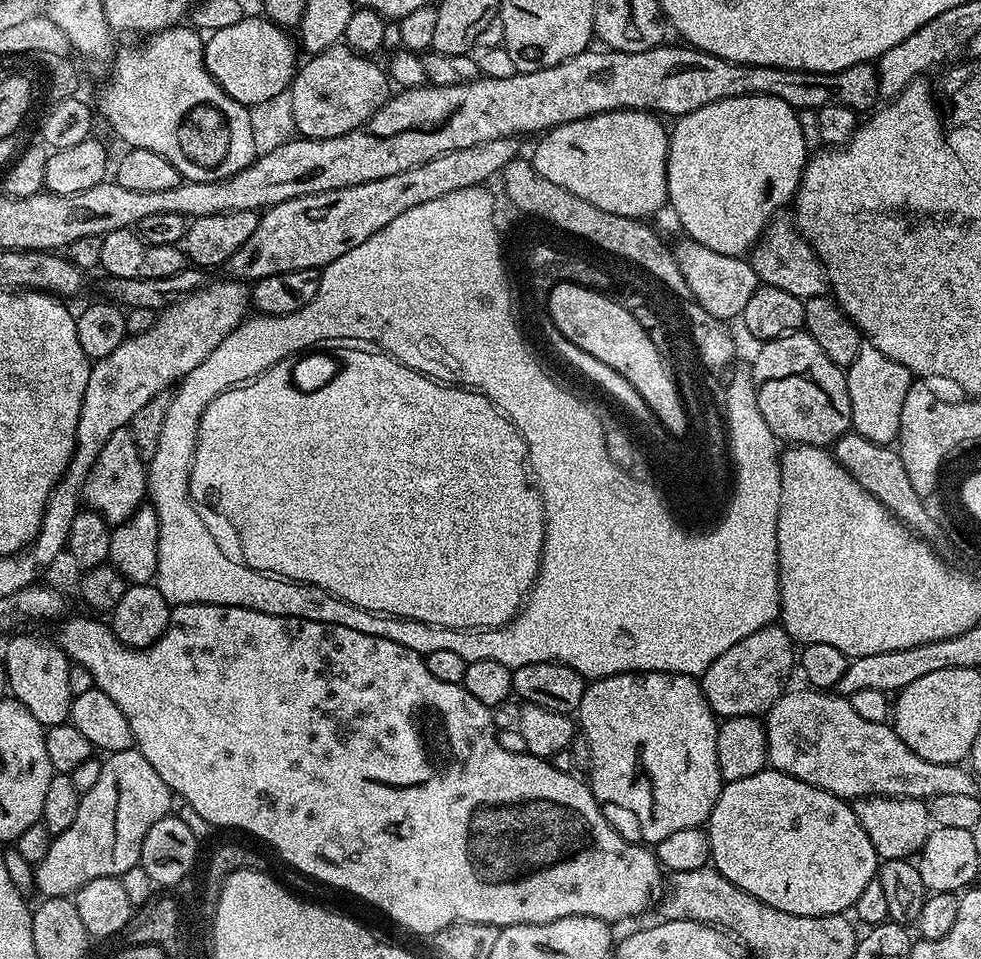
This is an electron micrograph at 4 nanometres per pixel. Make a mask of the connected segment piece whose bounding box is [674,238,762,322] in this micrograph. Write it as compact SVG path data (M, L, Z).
M684 238L681 241L680 245L675 245L674 253L693 298L720 321L732 322L735 316L737 319L743 313L746 302L750 302L762 284L751 263L738 256L718 254L718 250L710 250L694 240Z

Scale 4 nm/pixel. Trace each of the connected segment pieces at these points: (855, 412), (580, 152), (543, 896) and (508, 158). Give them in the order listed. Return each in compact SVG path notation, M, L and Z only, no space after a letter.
M865 342L858 350L858 358L846 369L850 390L851 431L875 444L895 445L900 439L902 405L906 393L914 383L914 374L902 362L894 362L873 344Z
M616 108L612 112L599 112L569 124L550 128L539 137L536 149L530 154L534 170L568 190L578 198L593 203L611 214L624 215L640 220L652 216L660 207L668 204L668 137L669 129L659 115L643 108Z
M178 604L172 609L168 629L164 631L162 638L158 638L158 642L154 642L149 648L139 649L127 648L112 633L111 627L105 621L104 624L100 621L103 619L93 618L91 615L88 615L89 617L71 616L69 615L59 625L59 627L61 626L60 633L55 633L54 636L56 643L68 655L71 663L86 666L86 670L90 670L90 674L94 674L96 687L101 688L106 694L110 694L110 699L117 704L118 710L122 710L122 714L126 714L126 722L130 722L135 747L146 758L146 762L150 762L150 766L154 766L154 770L158 770L162 782L166 782L166 786L172 789L173 793L183 803L189 804L194 810L198 810L198 814L202 814L202 818L206 818L209 824L213 826L221 824L224 828L245 828L250 835L265 840L284 859L283 863L287 867L295 869L301 876L311 877L324 886L329 884L332 888L341 888L342 891L349 892L352 896L361 896L366 903L373 904L380 912L385 912L394 923L401 924L402 927L409 928L412 932L421 932L422 935L431 937L438 930L457 922L478 922L479 924L488 924L499 930L515 924L545 924L546 922L554 922L558 918L570 918L571 916L589 916L590 918L615 922L615 920L628 920L631 916L646 911L648 903L652 900L652 895L654 895L653 900L657 895L656 887L660 884L662 869L660 863L656 861L655 851L639 846L640 848L634 849L633 852L628 852L627 842L616 833L615 826L604 817L605 809L585 781L583 784L582 781L575 780L575 778L580 778L577 778L572 772L558 770L547 759L529 756L523 750L511 752L510 749L503 748L500 745L499 738L496 737L496 728L492 725L493 709L482 706L482 702L478 702L478 698L474 698L474 694L467 692L463 684L451 684L434 678L434 674L430 674L430 670L426 670L426 662L423 656L419 656L414 650L406 650L406 646L398 646L398 642L390 642L390 638L374 638L374 634L358 634L358 630L350 630L347 626L334 626L333 624L310 622L302 618L286 618L274 614L258 614L258 610L246 610L242 606Z
M516 136L490 138L486 142L478 142L478 146L466 146L462 150L440 152L438 158L430 158L430 162L422 162L422 166L410 166L410 170L402 170L398 174L390 174L390 178L378 178L365 184L346 186L338 190L326 190L318 194L306 194L298 198L290 198L286 202L278 202L260 216L254 234L231 256L226 265L227 275L241 282L255 282L262 278L270 278L270 274L286 274L286 270L322 270L330 262L342 258L342 254L354 250L354 246L362 246L370 234L378 234L382 226L390 226L398 214L406 214L413 206L422 206L422 202L434 202L434 198L443 198L446 194L454 194L454 190L466 190L487 185L491 176L499 177L509 163L517 159L520 148Z

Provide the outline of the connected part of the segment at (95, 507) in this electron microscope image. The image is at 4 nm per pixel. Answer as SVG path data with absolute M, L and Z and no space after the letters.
M119 428L106 438L106 446L102 446L102 454L94 462L90 474L84 483L83 503L93 512L100 513L100 517L110 526L115 526L126 522L137 512L140 505L145 503L146 493L148 491L148 473L146 471L146 462L138 454L138 446L134 442L131 431L128 428Z

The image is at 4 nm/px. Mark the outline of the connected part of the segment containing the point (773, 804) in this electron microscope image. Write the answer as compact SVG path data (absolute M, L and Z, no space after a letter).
M765 770L758 774L750 774L750 778L727 781L718 794L718 802L714 802L714 810L708 815L706 831L711 867L716 868L730 882L734 882L734 886L746 890L746 894L754 894L754 898L766 902L766 906L774 906L774 910L786 910L786 914L839 916L847 913L855 905L858 894L862 894L864 887L870 886L870 882L877 879L878 857L874 850L874 842L870 842L870 834L862 830L862 822L858 822L855 807L849 801L841 800L840 797L818 786L810 786L798 778L790 778L790 774Z

